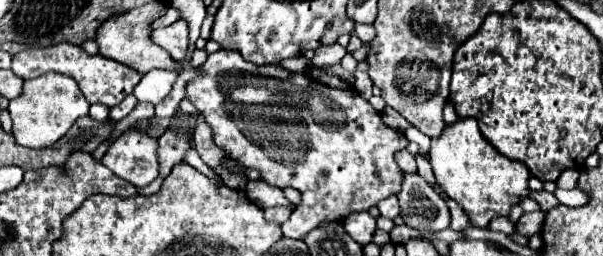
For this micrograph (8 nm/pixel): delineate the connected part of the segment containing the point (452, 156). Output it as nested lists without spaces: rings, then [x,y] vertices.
[[[459,119],[445,127],[439,139],[431,139],[429,163],[441,189],[457,201],[473,227],[485,229],[493,217],[509,217],[511,207],[523,197],[529,197],[529,169],[525,163],[501,157],[493,145],[479,135],[475,119]]]

